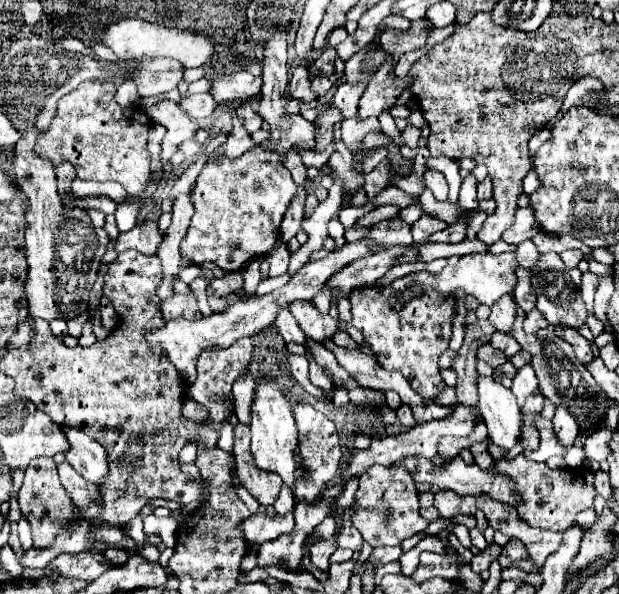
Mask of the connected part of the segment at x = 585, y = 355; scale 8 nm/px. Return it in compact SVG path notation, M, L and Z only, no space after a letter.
M553 329L555 331L555 335L559 335L561 339L565 339L573 349L575 349L575 355L577 355L577 359L581 361L581 363L589 363L591 359L593 359L593 349L591 349L591 343L583 337L583 335L579 335L577 331L573 331L573 329Z

